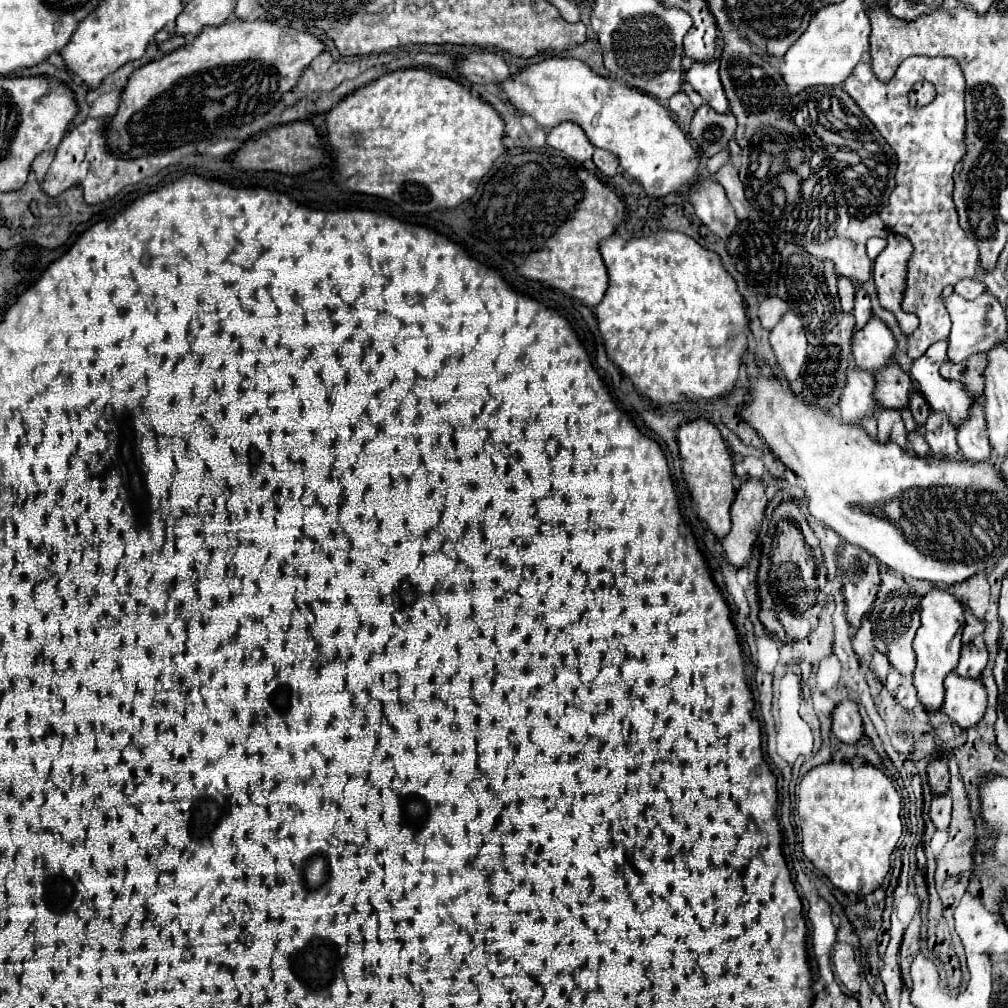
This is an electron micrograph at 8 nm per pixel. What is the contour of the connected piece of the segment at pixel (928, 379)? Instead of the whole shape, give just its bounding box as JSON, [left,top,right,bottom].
[909,342,975,424]

